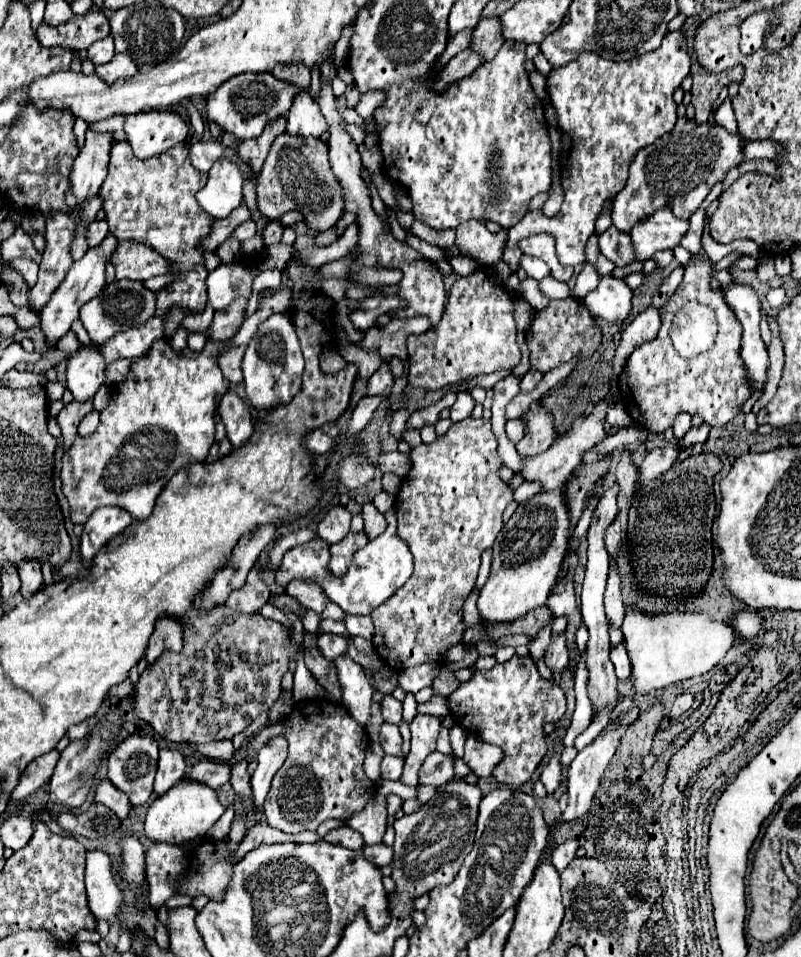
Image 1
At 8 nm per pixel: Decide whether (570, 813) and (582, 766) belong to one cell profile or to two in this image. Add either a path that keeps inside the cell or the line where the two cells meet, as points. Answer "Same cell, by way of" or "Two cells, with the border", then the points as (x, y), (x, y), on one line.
Same cell, by way of (573, 800)

